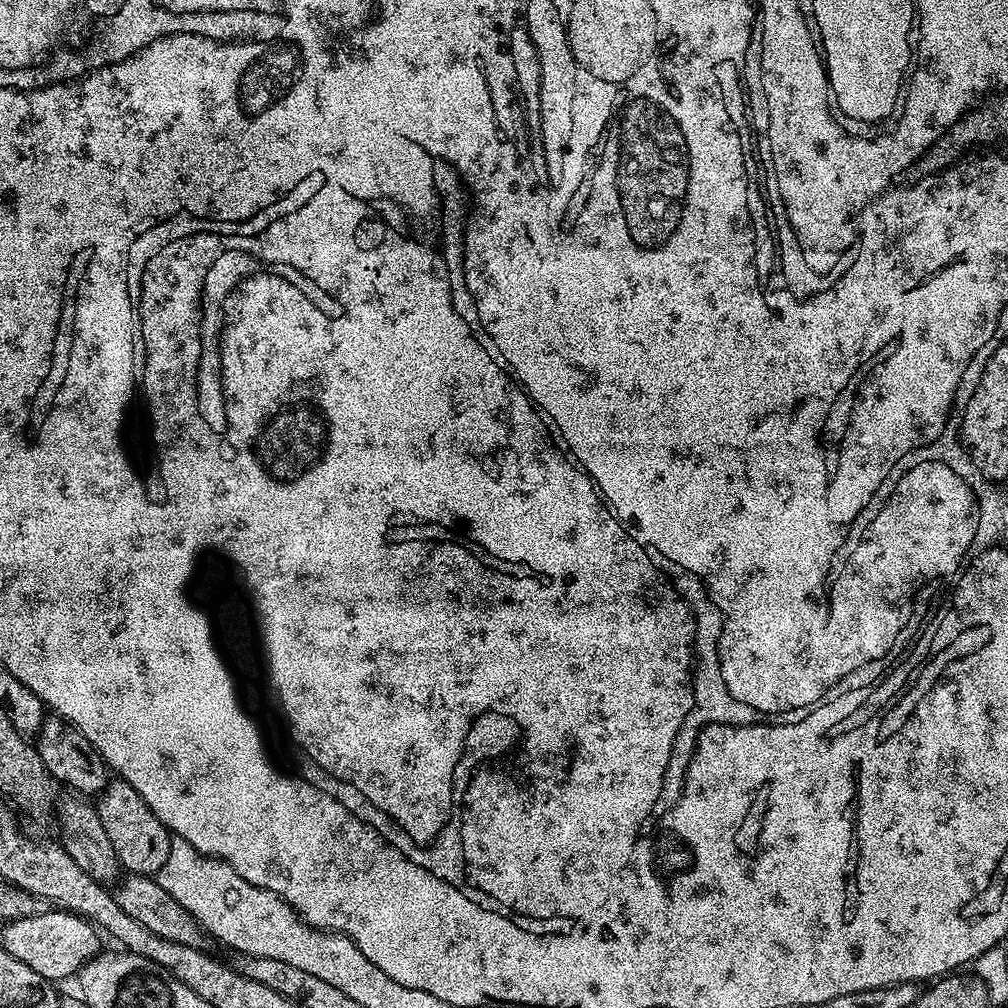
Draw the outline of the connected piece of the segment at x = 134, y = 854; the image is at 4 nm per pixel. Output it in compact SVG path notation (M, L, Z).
M119 778L109 779L98 797L98 811L102 827L106 829L106 838L110 838L114 854L118 854L121 869L134 876L155 877L162 870L166 858L170 858L170 846L174 837L154 814L154 810L146 806L142 794L138 794L130 782Z

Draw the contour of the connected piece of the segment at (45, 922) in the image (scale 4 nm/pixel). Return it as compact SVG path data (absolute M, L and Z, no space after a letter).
M49 910L21 920L11 920L3 925L3 951L8 952L18 962L26 962L30 970L42 974L49 982L64 980L67 976L75 977L80 969L101 951L102 945L96 935L97 929L84 917L65 910Z

